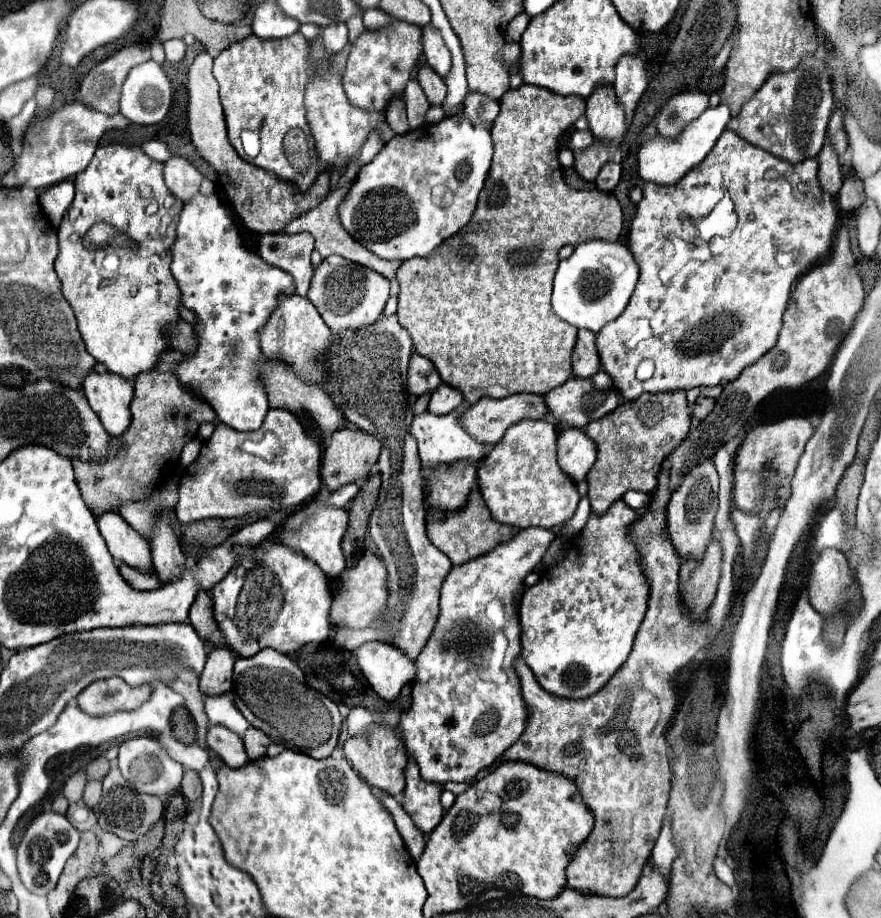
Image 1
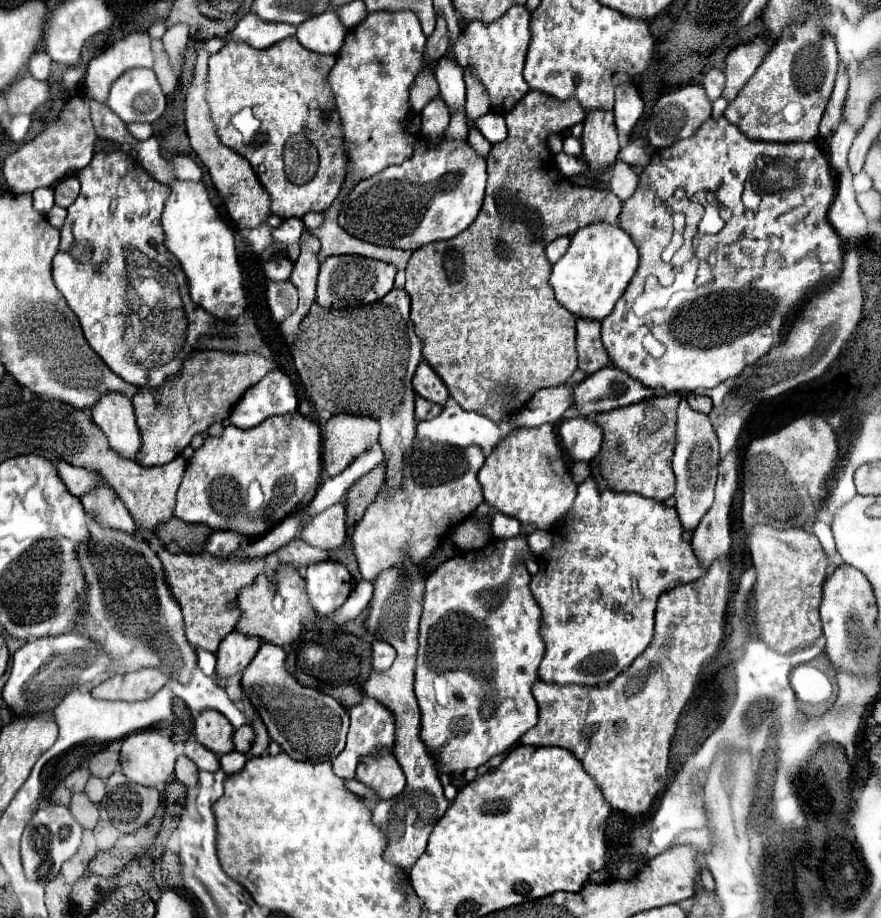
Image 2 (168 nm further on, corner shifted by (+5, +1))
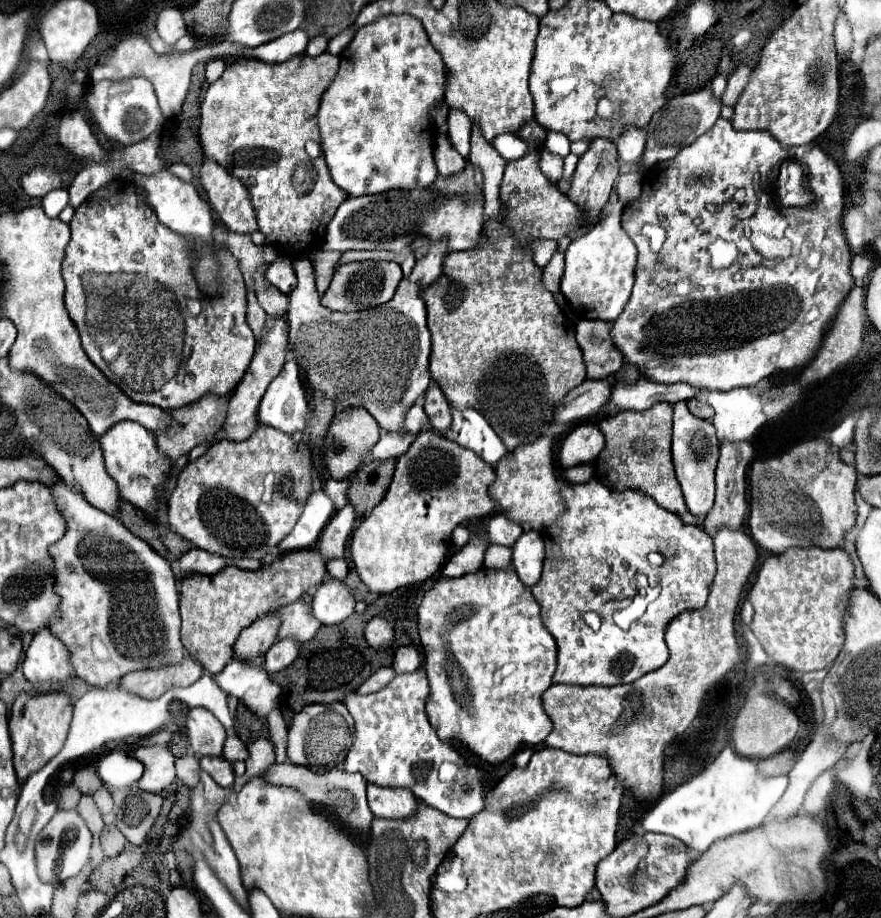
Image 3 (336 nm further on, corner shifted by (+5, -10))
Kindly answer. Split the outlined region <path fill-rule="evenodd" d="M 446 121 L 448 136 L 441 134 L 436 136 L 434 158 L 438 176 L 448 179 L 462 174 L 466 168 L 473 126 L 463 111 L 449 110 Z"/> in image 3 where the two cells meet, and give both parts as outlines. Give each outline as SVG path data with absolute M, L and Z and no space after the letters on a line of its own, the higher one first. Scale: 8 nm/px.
M449 110L446 121L451 146L467 161L471 149L470 137L473 130L471 120L466 117L463 111Z
M441 134L436 136L434 158L438 176L445 179L454 178L455 175L462 174L462 171L466 168L467 161L451 146L448 136Z

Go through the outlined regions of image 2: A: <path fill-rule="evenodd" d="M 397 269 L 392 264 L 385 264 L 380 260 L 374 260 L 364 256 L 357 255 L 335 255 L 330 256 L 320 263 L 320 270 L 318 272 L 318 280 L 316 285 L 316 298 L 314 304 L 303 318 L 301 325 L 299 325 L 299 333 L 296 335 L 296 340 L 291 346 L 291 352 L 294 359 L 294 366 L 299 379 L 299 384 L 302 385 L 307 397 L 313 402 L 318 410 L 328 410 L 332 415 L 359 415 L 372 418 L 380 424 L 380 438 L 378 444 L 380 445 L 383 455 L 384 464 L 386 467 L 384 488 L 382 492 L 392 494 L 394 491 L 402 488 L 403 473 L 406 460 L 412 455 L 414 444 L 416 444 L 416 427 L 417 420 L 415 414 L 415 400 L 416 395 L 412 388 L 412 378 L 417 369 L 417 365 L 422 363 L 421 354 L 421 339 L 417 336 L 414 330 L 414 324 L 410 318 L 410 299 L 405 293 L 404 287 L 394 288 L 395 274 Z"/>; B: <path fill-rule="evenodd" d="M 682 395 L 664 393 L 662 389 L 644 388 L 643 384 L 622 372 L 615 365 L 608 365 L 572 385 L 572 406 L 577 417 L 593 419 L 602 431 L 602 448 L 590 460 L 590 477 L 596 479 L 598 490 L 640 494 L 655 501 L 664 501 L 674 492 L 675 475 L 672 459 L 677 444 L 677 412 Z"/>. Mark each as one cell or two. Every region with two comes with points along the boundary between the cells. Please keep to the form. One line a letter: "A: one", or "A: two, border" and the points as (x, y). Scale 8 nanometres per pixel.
A: two, border (393, 289), (374, 302), (355, 307), (328, 309), (314, 303)
B: two, border (663, 394), (653, 394), (626, 406), (614, 407), (608, 411), (600, 411), (593, 418)

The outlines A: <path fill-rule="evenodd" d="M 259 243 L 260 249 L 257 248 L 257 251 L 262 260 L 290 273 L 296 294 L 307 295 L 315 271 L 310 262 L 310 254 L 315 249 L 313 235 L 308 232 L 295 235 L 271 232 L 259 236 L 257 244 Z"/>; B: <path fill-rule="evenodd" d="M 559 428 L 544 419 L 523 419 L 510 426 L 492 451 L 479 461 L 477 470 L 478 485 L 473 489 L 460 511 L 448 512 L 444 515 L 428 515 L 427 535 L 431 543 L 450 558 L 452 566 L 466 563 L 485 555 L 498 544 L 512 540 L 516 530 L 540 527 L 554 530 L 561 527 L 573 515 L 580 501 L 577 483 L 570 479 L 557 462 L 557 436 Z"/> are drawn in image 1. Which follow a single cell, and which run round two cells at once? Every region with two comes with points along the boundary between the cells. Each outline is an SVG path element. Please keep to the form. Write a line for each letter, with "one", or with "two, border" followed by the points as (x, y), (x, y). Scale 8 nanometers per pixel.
A: one
B: two, border (478, 487), (491, 516), (495, 520), (510, 524), (516, 529)

